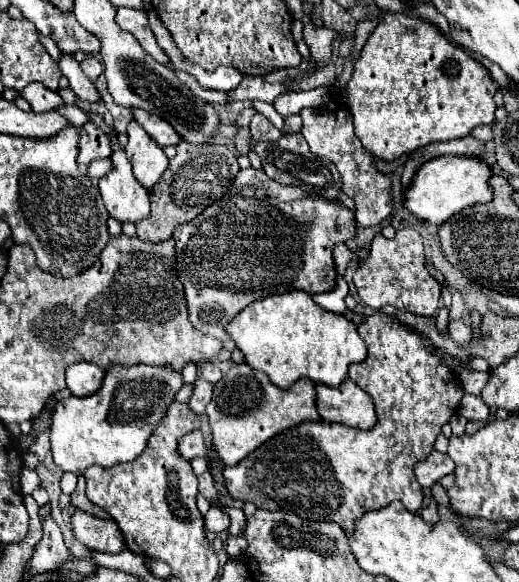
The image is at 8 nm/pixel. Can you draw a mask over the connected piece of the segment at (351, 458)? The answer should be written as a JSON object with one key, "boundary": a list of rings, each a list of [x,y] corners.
{"boundary":[[[374,312],[358,326],[358,334],[368,346],[368,358],[362,364],[350,366],[348,376],[366,394],[370,394],[376,406],[378,422],[370,430],[330,426],[330,422],[324,420],[310,420],[288,428],[248,454],[242,464],[224,468],[224,482],[230,496],[242,498],[244,502],[250,500],[258,508],[262,506],[272,512],[282,510],[308,520],[336,522],[346,532],[354,530],[354,520],[366,510],[388,506],[392,500],[400,500],[410,512],[416,512],[422,506],[422,486],[412,474],[414,464],[432,452],[440,428],[458,412],[464,390],[452,368],[438,356],[434,342],[426,334],[408,328],[398,318],[384,312]]]}

